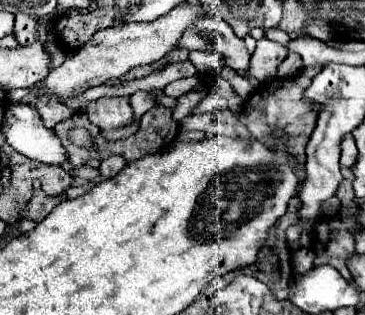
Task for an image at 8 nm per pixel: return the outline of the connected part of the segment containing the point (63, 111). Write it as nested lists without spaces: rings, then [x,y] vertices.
[[[40,102],[38,112],[40,112],[46,128],[54,128],[58,122],[62,122],[74,114],[66,104],[50,104],[50,102],[48,104]]]

